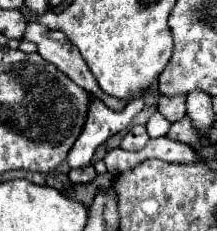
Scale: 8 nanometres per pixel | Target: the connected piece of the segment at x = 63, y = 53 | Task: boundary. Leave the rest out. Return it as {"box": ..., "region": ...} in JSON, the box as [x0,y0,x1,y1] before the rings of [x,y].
{"box":[25,22,129,112],"region":[[[27,22],[25,40],[35,42],[37,48],[39,48],[39,54],[45,60],[49,60],[51,64],[55,64],[75,84],[79,84],[81,88],[85,88],[87,92],[91,92],[95,98],[99,98],[101,102],[105,102],[111,110],[119,112],[119,110],[123,110],[127,106],[129,100],[117,100],[117,98],[107,96],[105,92],[101,92],[97,80],[89,72],[87,62],[81,58],[77,46],[73,46],[73,42],[63,32],[47,30],[45,26],[41,26],[37,22]]]}

